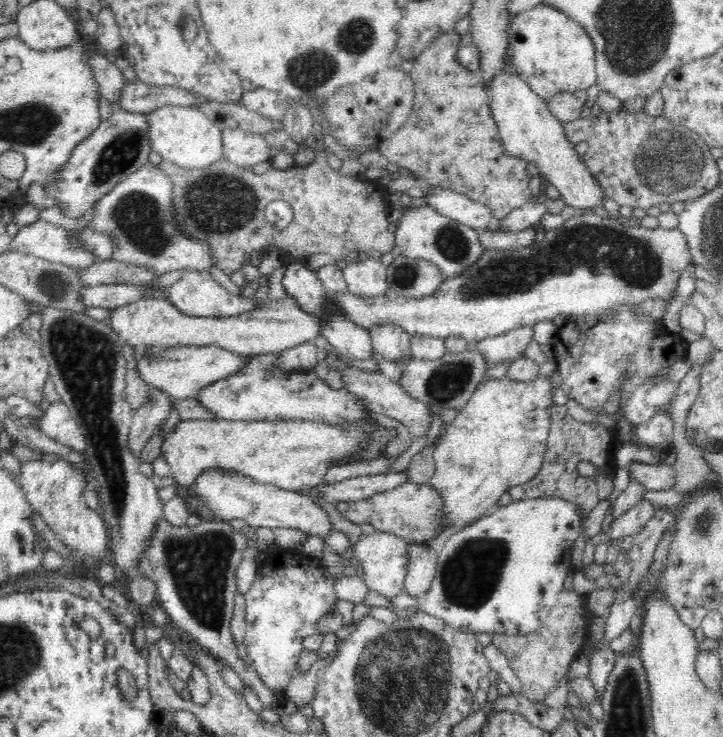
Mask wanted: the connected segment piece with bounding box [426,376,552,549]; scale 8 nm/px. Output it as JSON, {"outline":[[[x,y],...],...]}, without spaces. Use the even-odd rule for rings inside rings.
{"outline":[[[508,376],[485,378],[476,387],[434,448],[435,470],[429,482],[444,499],[444,526],[441,537],[426,545],[437,549],[448,534],[489,514],[510,487],[536,476],[551,426],[549,390],[542,381],[525,383]]]}

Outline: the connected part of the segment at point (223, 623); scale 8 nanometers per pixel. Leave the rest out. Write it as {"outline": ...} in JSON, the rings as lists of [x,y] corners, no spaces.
{"outline":[[[162,518],[150,538],[146,552],[140,556],[138,569],[156,585],[156,603],[168,614],[173,627],[192,635],[196,644],[215,657],[223,658],[235,670],[242,682],[250,685],[263,704],[272,708],[273,693],[262,683],[248,661],[237,656],[233,642],[231,621],[234,596],[237,592],[236,569],[246,550],[245,533],[224,520],[201,522],[196,527],[175,526]]]}

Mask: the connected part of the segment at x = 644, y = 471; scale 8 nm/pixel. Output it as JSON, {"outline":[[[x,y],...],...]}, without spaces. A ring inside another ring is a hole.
{"outline":[[[633,462],[628,467],[629,476],[642,483],[650,490],[666,490],[672,489],[674,486],[674,469],[672,465],[666,465],[658,462],[658,464],[644,464]]]}

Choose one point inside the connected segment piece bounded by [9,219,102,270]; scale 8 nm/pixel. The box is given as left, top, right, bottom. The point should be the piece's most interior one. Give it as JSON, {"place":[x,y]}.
{"place":[42,239]}

